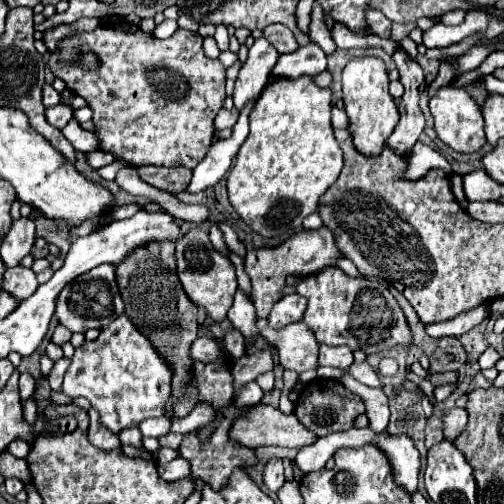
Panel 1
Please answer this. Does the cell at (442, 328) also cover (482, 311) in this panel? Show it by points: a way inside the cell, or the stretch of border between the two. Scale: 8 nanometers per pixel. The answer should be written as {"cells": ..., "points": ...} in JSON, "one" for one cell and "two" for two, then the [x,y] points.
{"cells":"one","points":[[461,320]]}

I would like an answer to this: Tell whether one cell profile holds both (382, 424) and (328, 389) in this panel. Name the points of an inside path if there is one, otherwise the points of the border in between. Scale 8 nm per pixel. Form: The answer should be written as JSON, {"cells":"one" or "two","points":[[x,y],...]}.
{"cells":"two","points":[[341,382],[345,386],[345,388],[349,390],[349,392],[352,392],[353,394],[360,396],[362,402],[364,402],[365,404],[365,413]]}

